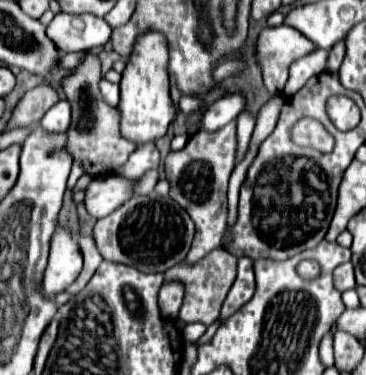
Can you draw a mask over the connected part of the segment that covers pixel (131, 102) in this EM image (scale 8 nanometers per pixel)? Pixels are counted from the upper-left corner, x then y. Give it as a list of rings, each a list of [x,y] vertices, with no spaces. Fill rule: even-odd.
[[[157,31],[145,33],[141,39],[137,39],[135,49],[129,57],[129,63],[123,71],[123,79],[119,83],[121,87],[121,101],[119,101],[119,113],[121,113],[121,135],[135,145],[145,145],[149,141],[157,141],[167,133],[169,123],[173,121],[177,109],[169,97],[169,75],[167,75],[167,45],[165,37]]]

